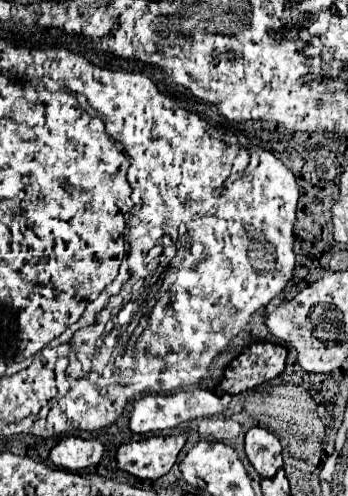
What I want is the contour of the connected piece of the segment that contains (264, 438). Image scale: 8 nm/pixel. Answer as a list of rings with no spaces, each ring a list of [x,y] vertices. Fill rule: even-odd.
[[[251,428],[245,434],[245,454],[263,478],[273,478],[283,468],[281,444],[263,428]]]

